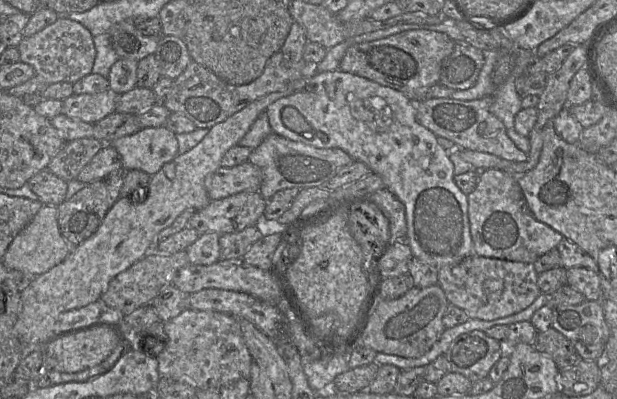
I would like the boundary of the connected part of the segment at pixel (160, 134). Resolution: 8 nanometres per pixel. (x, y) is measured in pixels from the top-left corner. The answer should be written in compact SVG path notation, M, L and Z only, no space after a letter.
M165 126L158 127L158 128L141 128L139 131L137 131L134 134L117 138L117 139L111 141L110 143L105 143L105 144L110 144L112 147L114 147L117 150L119 157L121 159L124 171L126 171L126 170L140 170L140 171L148 173L151 176L156 174L165 164L172 161L179 154L178 153L178 141L177 141L175 133L173 133L172 131L167 129Z

